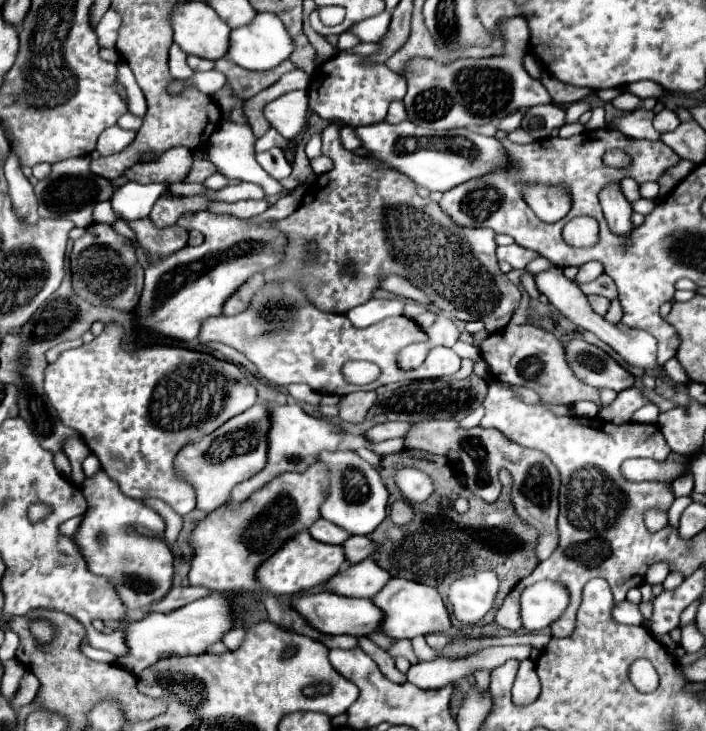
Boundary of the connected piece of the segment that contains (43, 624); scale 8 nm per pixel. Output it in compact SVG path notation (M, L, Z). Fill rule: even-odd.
M44 618L32 620L30 622L30 629L34 637L39 643L46 644L54 637L54 629L49 621Z

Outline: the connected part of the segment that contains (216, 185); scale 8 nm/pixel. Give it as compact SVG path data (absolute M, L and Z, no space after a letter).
M214 173L214 175L210 175L210 177L204 181L204 185L210 187L210 189L222 189L222 187L226 187L226 185L232 185L232 183L236 183L236 181L224 177L222 173Z

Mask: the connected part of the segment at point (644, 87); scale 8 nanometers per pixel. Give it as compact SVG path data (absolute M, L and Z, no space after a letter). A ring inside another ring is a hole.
M636 81L636 83L630 83L626 85L626 91L630 91L632 95L640 97L640 99L646 99L646 97L654 97L654 99L660 99L666 95L666 91L662 87L658 87L656 83L650 83L650 81Z

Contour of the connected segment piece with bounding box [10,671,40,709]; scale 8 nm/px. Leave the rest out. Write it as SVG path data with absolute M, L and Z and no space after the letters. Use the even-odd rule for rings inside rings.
M26 671L26 675L22 677L22 681L20 681L20 687L18 687L18 691L16 691L16 695L10 699L10 705L12 707L22 707L22 705L28 705L32 699L34 699L34 695L36 695L36 691L38 691L38 687L40 687L40 683L38 683L38 679L30 673L30 671Z

